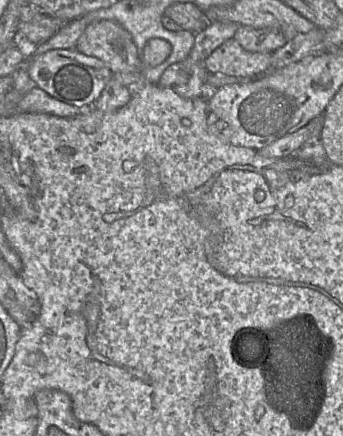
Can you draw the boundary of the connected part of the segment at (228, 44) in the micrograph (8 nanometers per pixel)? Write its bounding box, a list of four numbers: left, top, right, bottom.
[204,38,272,80]

